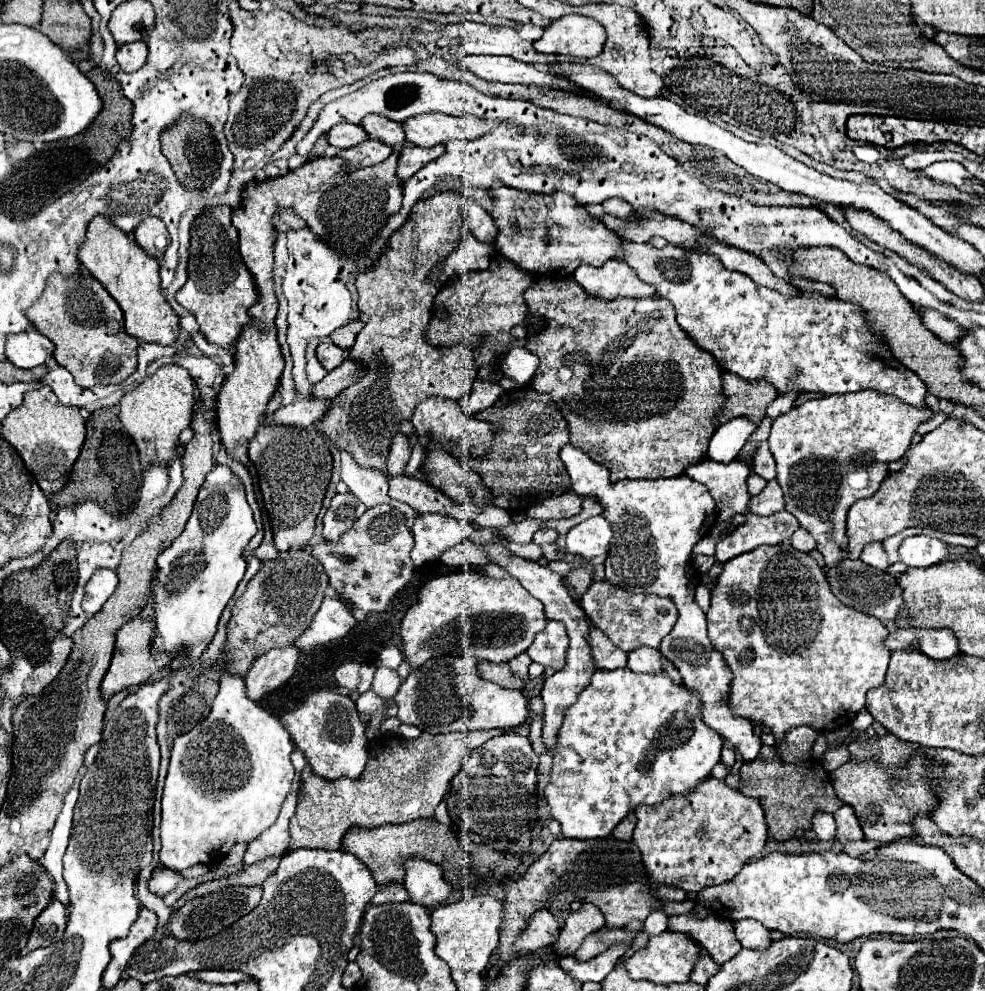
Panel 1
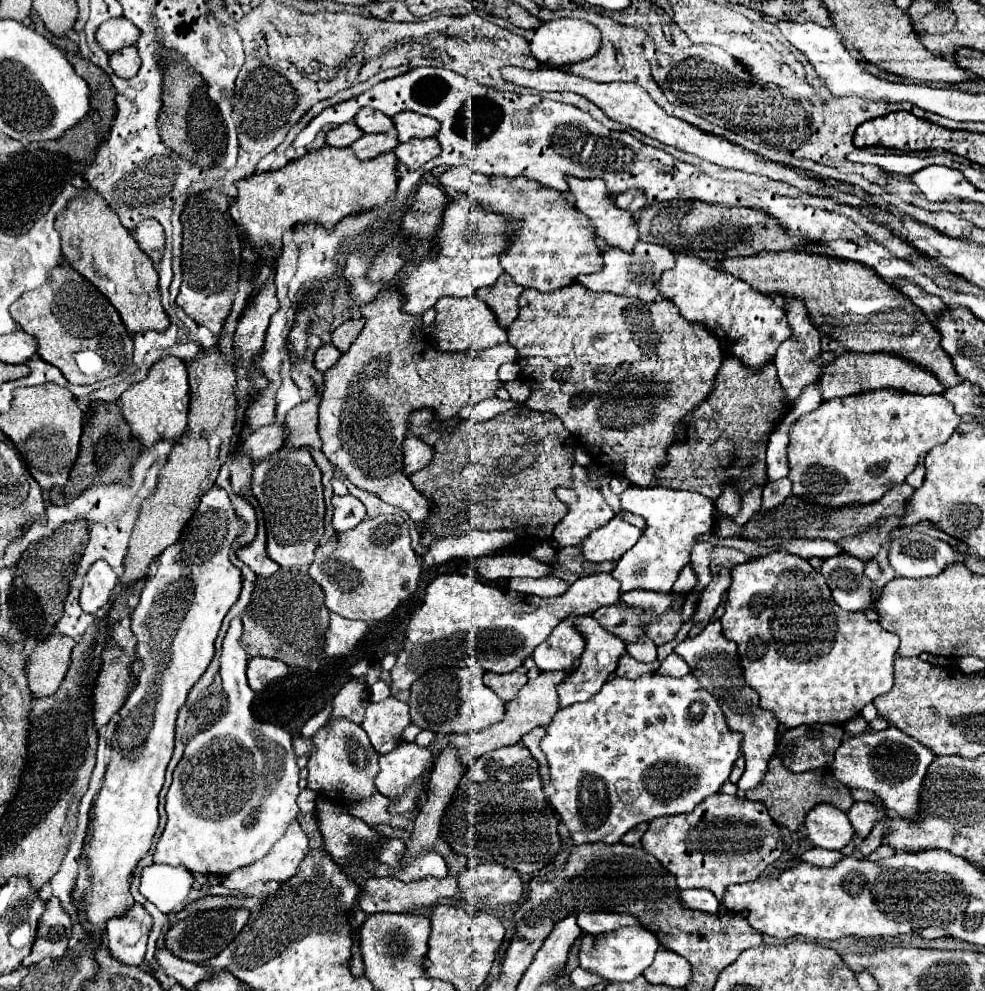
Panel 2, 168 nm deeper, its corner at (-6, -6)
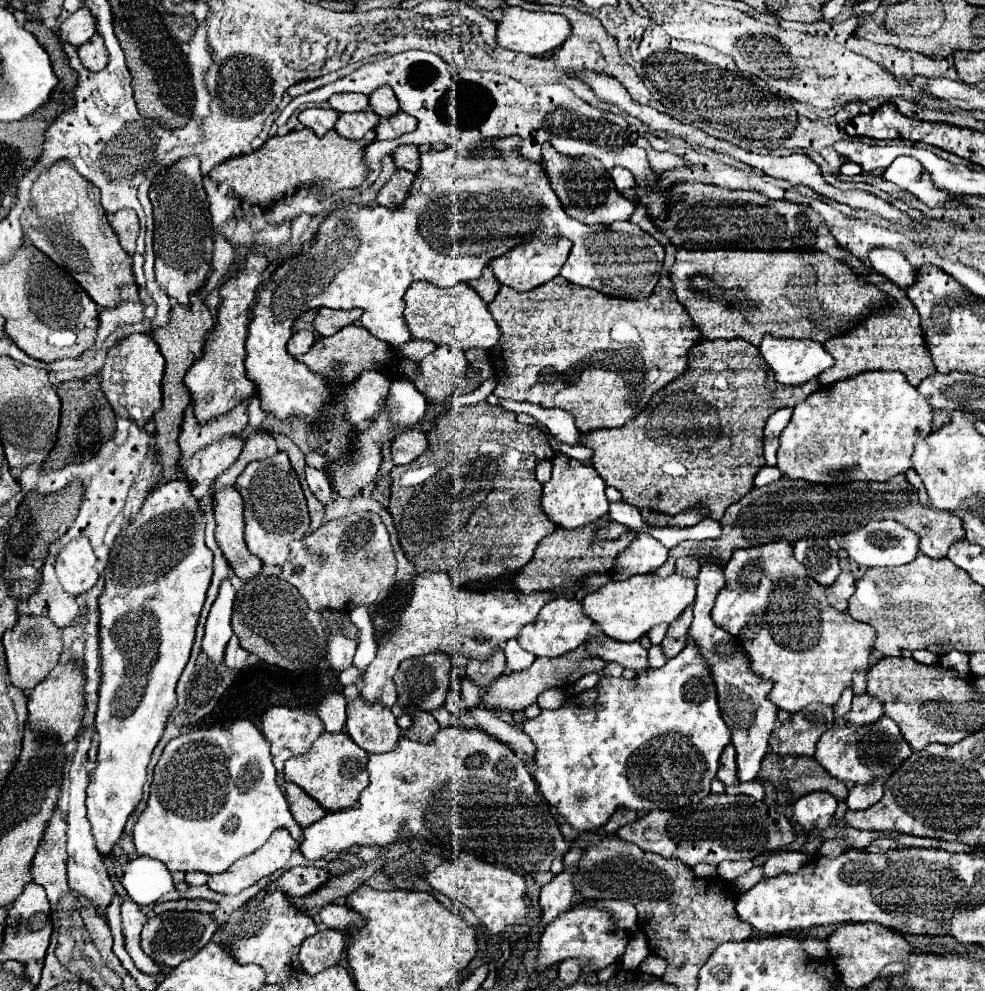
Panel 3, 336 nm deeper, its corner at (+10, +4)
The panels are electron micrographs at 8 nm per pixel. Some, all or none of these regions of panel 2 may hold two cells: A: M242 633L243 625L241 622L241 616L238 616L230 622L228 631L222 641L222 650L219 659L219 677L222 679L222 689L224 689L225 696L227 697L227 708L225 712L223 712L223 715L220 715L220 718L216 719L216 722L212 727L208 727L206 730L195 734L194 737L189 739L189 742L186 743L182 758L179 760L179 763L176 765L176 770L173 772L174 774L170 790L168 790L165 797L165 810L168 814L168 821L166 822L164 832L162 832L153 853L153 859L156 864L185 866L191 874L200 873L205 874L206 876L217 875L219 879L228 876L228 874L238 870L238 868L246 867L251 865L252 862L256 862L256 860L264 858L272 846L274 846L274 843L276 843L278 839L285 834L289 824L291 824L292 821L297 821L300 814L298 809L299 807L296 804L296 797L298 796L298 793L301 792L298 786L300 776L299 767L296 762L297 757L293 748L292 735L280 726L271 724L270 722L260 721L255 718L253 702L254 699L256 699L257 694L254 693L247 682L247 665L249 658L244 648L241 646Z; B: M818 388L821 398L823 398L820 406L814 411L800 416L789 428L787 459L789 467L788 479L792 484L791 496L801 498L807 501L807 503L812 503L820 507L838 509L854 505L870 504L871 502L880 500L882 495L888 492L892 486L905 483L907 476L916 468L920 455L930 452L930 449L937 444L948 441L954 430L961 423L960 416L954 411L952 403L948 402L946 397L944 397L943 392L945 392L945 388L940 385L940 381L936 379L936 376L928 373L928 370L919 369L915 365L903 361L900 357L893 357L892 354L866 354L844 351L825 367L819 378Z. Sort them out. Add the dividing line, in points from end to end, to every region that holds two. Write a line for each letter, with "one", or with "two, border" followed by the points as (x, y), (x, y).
A: one
B: two, border (942, 394), (915, 393), (883, 387), (823, 401)

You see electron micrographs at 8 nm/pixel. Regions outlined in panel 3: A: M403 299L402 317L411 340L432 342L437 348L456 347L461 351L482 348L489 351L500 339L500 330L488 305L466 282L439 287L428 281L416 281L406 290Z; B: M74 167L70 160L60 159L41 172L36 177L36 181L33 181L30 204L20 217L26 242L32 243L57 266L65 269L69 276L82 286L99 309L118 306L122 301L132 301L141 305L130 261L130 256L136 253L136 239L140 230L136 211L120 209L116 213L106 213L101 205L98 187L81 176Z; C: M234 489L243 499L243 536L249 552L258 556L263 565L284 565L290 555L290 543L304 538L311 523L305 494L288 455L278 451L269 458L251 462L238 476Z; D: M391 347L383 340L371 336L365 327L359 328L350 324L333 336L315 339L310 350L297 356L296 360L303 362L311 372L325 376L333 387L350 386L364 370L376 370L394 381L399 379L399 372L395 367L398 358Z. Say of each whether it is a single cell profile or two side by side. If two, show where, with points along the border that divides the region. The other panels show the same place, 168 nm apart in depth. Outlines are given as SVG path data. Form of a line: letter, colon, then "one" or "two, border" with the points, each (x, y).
A: one
B: two, border (108, 214), (108, 223), (119, 245), (130, 255)
C: one
D: one

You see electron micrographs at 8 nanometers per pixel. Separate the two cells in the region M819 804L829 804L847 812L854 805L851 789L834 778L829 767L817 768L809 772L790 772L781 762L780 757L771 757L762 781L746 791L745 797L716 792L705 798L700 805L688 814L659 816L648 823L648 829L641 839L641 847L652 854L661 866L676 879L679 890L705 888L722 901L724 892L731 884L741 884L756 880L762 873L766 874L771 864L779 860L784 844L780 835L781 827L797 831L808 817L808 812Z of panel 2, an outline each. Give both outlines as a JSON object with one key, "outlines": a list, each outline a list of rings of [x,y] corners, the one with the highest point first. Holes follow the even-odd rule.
{"outlines":[[[[777,755],[771,757],[762,781],[754,788],[747,790],[745,798],[762,802],[768,809],[768,813],[771,814],[772,821],[778,827],[784,826],[790,831],[797,831],[798,827],[804,824],[808,812],[819,804],[829,804],[847,813],[854,805],[851,789],[837,781],[829,767],[802,773],[790,772]]],[[[718,791],[688,814],[652,819],[640,845],[676,879],[679,890],[705,888],[722,901],[728,886],[756,880],[781,858],[780,830],[762,802]]]]}

